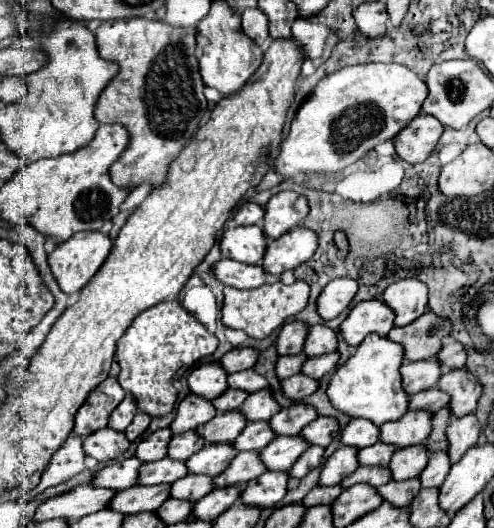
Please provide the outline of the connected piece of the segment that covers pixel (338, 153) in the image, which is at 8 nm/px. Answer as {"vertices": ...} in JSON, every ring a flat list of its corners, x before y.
{"vertices":[[378,62,336,70,324,76,302,102,272,164,286,178,294,178,298,172,340,172,406,128,420,114,426,96,426,82,402,64]]}

